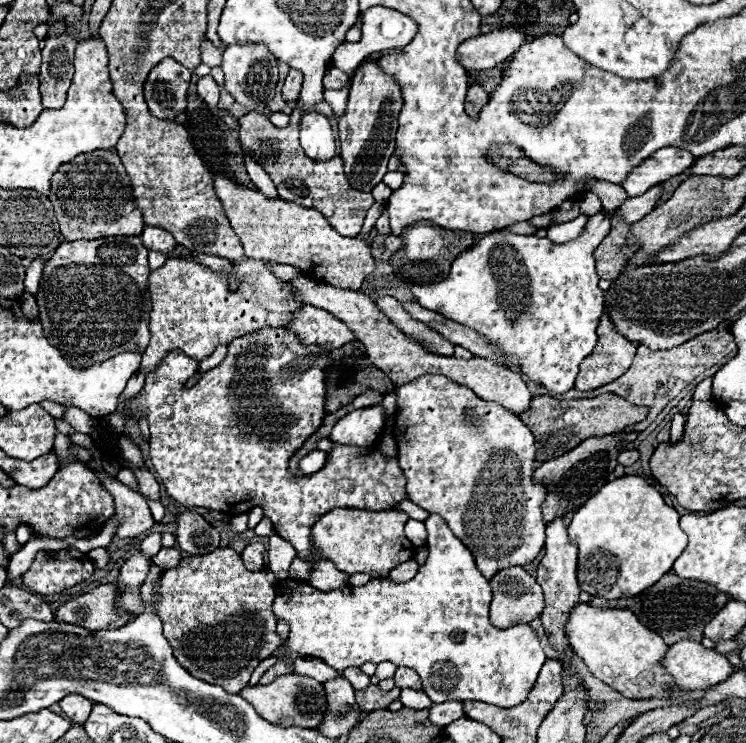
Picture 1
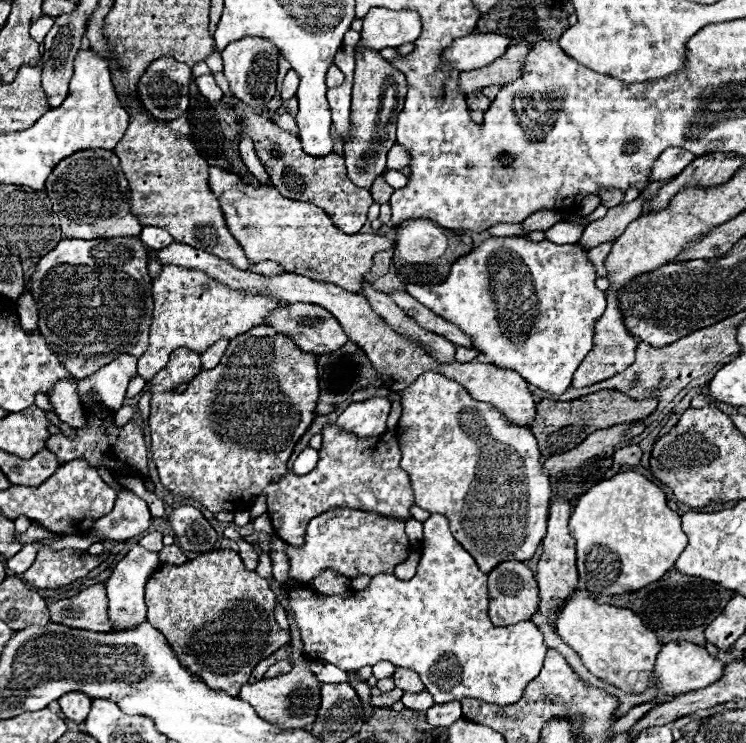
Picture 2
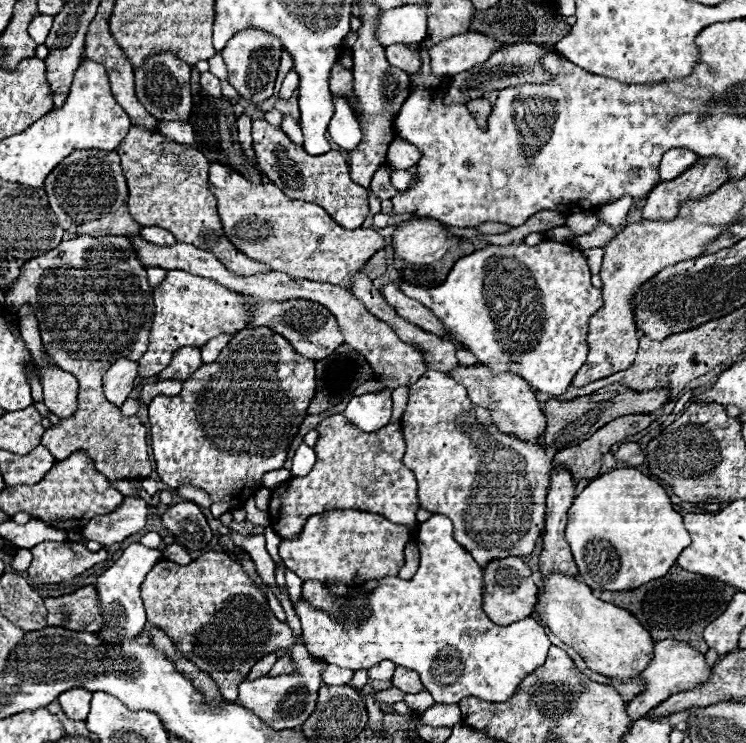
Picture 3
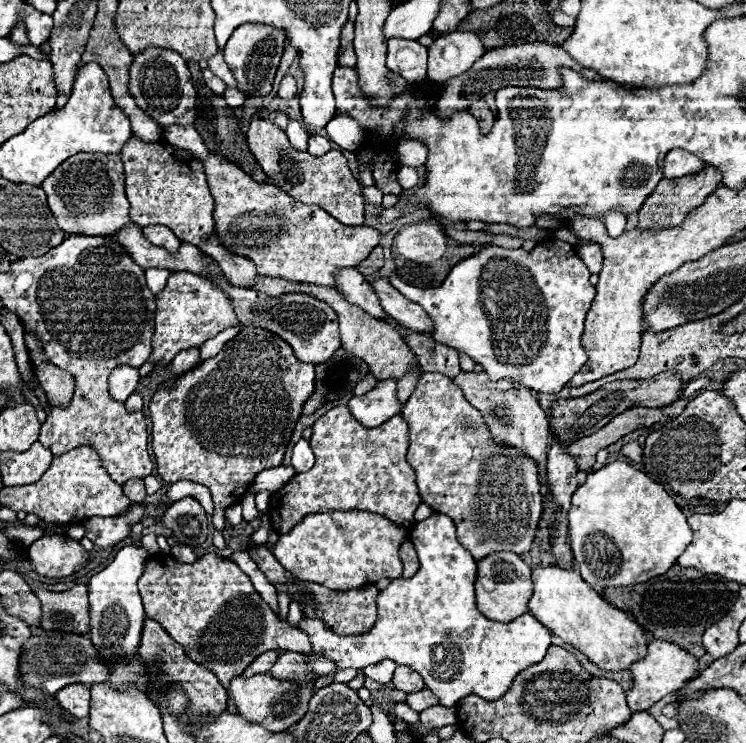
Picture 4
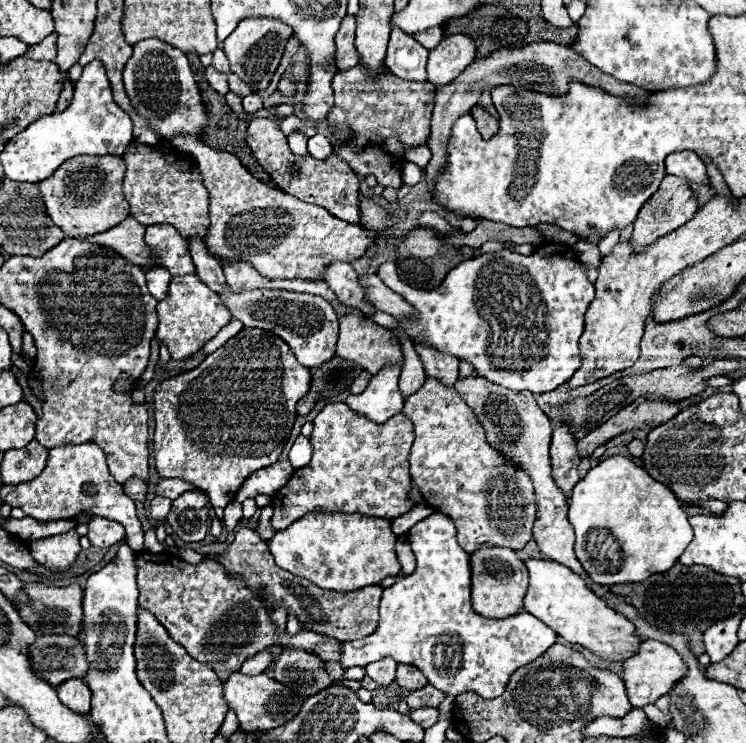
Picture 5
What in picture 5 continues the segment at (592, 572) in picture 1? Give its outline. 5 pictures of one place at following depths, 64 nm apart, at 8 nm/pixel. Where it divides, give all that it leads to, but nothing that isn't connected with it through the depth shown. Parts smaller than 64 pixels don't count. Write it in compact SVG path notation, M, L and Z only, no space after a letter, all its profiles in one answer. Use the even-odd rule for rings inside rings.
M612 456L594 466L584 480L572 490L568 502L568 518L576 534L576 556L594 584L612 586L612 584L632 584L644 582L648 576L666 572L676 564L684 548L692 542L692 528L684 508L678 504L672 490L656 482L644 468L636 466L630 458Z

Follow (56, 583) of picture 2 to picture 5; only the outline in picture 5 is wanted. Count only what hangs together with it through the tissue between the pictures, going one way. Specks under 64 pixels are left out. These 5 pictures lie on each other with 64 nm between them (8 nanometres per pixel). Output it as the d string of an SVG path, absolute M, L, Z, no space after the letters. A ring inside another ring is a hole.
M74 530L58 536L48 536L48 538L38 538L30 542L30 552L32 558L46 570L70 570L74 566L78 554L80 554L80 544L78 544L78 534Z

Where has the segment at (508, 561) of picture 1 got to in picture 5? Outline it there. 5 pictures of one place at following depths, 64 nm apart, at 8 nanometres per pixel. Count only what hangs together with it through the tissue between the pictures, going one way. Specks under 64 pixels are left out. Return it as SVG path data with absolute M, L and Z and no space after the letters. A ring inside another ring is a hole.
M426 376L422 388L420 388L418 392L414 392L412 396L406 398L406 404L404 404L402 414L408 416L408 418L412 420L412 424L414 424L414 444L412 444L410 456L408 456L412 480L414 480L416 486L420 488L422 498L424 498L424 502L426 502L428 506L432 506L436 512L442 512L442 514L446 514L446 516L450 516L450 518L454 520L454 524L456 524L456 528L458 528L458 544L460 544L466 552L476 552L476 550L480 550L480 548L486 548L486 546L480 546L480 544L486 544L486 542L488 542L488 546L502 546L502 548L510 548L510 550L522 550L522 548L532 540L532 528L534 528L534 520L536 520L536 512L538 512L538 508L536 508L536 494L534 494L534 484L532 484L530 476L528 476L518 464L514 464L512 460L508 460L504 454L496 452L496 450L488 444L484 428L480 426L480 422L478 422L476 414L472 412L472 408L470 408L470 406L462 400L462 396L456 392L456 388L454 388L454 386L448 386L448 384L440 384L436 378Z

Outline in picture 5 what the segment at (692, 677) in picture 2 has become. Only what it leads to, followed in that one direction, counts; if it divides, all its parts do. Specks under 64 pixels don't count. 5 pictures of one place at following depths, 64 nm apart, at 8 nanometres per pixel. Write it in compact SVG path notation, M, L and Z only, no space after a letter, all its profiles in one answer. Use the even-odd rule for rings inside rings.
M658 640L642 642L640 652L624 662L624 682L632 708L644 708L646 704L654 704L660 696L668 694L670 688L674 688L674 684L684 678L684 672L688 672L688 666L672 646Z

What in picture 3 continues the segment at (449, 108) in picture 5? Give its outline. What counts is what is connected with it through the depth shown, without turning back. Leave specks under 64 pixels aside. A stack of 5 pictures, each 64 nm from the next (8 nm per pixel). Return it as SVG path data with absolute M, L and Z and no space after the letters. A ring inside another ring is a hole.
M536 44L504 46L492 58L488 58L484 64L478 64L468 72L456 74L452 78L452 86L450 86L450 92L444 102L446 104L466 104L468 100L480 98L484 92L490 92L490 90L502 90L508 86L518 86L518 84L528 84L528 82L544 82L550 78L548 72L544 72L540 66L540 58L546 52L548 52L546 48L540 48Z

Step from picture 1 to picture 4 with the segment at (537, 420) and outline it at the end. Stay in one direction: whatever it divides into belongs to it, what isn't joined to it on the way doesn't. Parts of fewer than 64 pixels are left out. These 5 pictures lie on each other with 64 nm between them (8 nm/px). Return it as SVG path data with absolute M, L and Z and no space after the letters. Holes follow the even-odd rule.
M662 372L650 380L616 380L610 384L604 384L596 392L582 396L582 398L568 398L568 400L556 400L552 404L550 412L550 436L560 440L562 444L572 444L576 440L582 440L584 436L590 436L592 432L600 430L612 416L618 416L620 412L626 412L628 408L634 408L636 404L644 404L644 408L662 408L680 398L684 390L684 384L678 382L674 372Z

